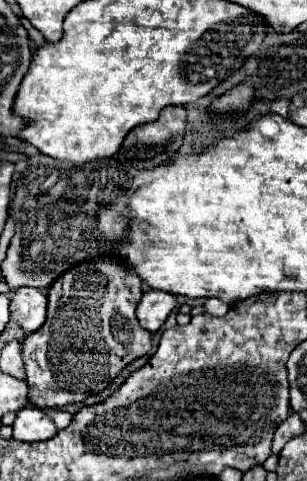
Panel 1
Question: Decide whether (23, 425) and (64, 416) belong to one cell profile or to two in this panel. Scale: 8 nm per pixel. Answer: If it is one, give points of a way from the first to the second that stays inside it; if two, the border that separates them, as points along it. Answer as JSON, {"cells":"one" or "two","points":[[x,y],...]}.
{"cells":"two","points":[[44,409],[45,414],[47,414],[47,416],[49,416],[49,418],[53,420],[58,430]]}

